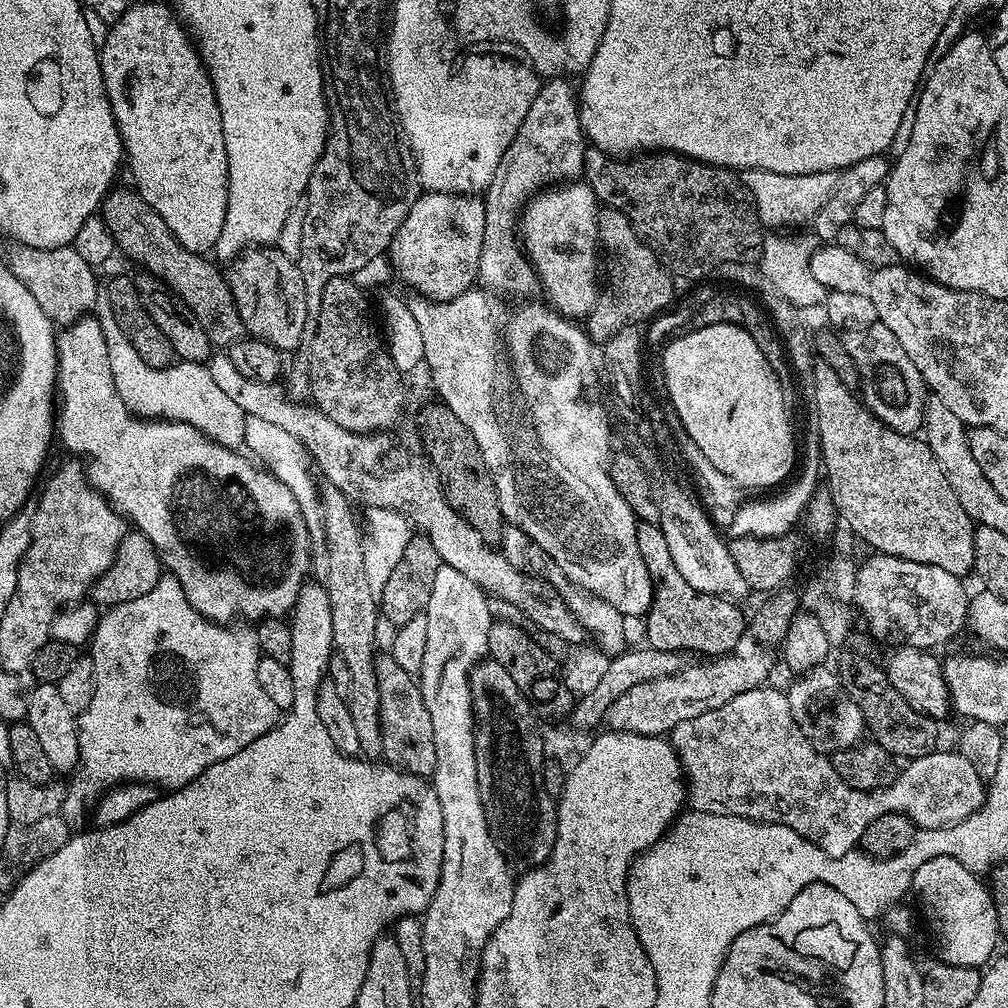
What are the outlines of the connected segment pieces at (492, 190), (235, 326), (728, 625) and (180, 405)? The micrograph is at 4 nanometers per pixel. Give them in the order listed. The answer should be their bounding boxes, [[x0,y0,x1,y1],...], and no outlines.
[[476,78,586,298],[102,187,245,349],[636,521,746,658],[94,294,247,450]]

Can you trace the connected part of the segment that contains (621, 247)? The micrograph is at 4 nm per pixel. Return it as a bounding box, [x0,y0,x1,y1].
[586,206,675,342]

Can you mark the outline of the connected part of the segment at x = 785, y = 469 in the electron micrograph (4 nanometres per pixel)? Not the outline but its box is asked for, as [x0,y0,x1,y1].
[662,324,798,490]

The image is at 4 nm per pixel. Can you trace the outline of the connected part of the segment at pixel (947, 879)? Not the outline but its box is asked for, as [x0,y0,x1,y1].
[911,856,1000,968]

